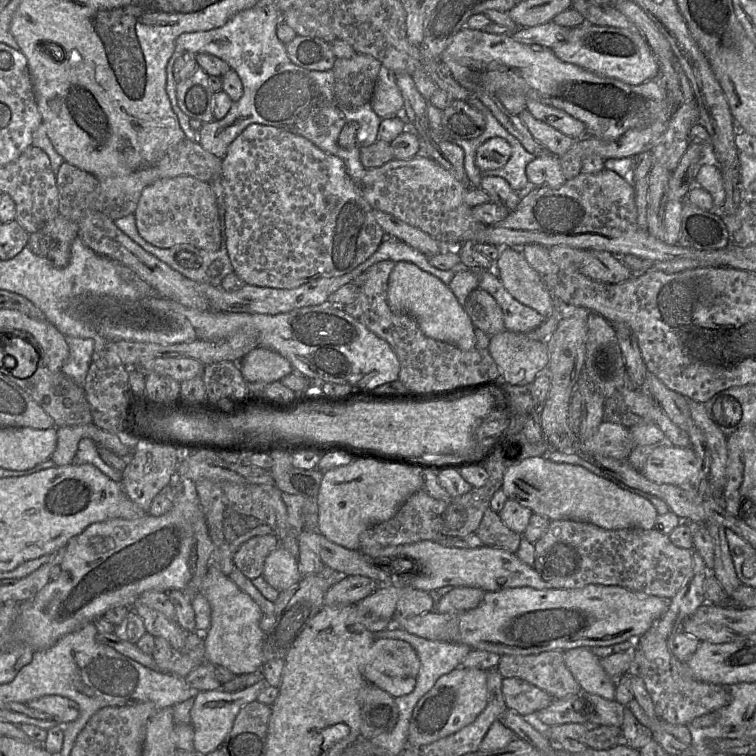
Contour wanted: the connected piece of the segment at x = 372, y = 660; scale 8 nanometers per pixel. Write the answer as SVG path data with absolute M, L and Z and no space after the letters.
M375 638L363 669L365 680L393 697L411 693L420 671L420 660L408 642Z

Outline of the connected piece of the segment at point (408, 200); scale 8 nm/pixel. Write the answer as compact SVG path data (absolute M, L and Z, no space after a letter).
M424 154L409 160L393 159L378 168L366 169L361 180L355 181L364 199L375 210L391 214L399 220L422 230L446 248L457 248L474 240L474 234L486 226L472 215L472 208L463 200L466 187L450 172Z

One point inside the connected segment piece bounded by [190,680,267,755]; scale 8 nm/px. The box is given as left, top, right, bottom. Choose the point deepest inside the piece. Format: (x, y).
(212, 716)

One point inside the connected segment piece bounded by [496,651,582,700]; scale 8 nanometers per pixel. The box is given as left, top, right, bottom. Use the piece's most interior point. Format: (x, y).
(547, 670)

